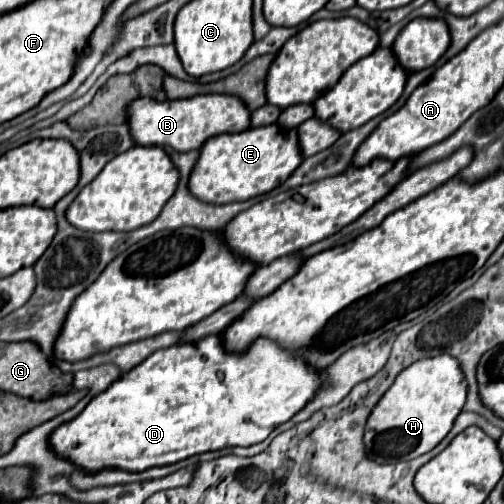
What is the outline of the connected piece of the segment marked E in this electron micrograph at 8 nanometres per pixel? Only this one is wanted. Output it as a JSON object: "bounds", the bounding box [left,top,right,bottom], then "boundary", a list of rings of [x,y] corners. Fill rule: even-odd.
{"bounds":[188,124,302,204],"boundary":[[[278,124],[248,128],[238,134],[220,134],[202,146],[188,186],[196,198],[208,204],[242,202],[278,188],[292,176],[292,170],[296,170],[302,160],[298,132],[284,130]]]}

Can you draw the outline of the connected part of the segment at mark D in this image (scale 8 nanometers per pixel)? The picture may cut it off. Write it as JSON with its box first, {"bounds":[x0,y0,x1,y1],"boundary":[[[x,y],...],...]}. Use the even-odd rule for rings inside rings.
{"bounds":[50,334,326,472],"boundary":[[[214,334],[200,342],[182,342],[156,350],[142,364],[122,374],[106,392],[92,398],[80,416],[60,426],[52,434],[50,444],[60,456],[88,472],[102,468],[142,472],[152,466],[186,460],[194,454],[264,442],[276,426],[292,420],[312,402],[324,384],[326,380],[320,368],[308,366],[308,362],[300,362],[300,358],[292,358],[292,354],[284,354],[284,350],[280,350],[276,342],[268,342],[268,338],[258,338],[244,354],[228,354],[224,352],[222,336]]]}

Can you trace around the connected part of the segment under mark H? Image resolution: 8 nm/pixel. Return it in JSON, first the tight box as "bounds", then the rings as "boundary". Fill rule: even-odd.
{"bounds":[364,354,468,464],"boundary":[[[438,354],[414,362],[396,376],[388,394],[382,396],[368,418],[364,434],[368,458],[378,464],[394,464],[430,452],[452,430],[466,404],[466,394],[468,384],[464,382],[464,372],[460,370],[460,362],[450,354]]]}

